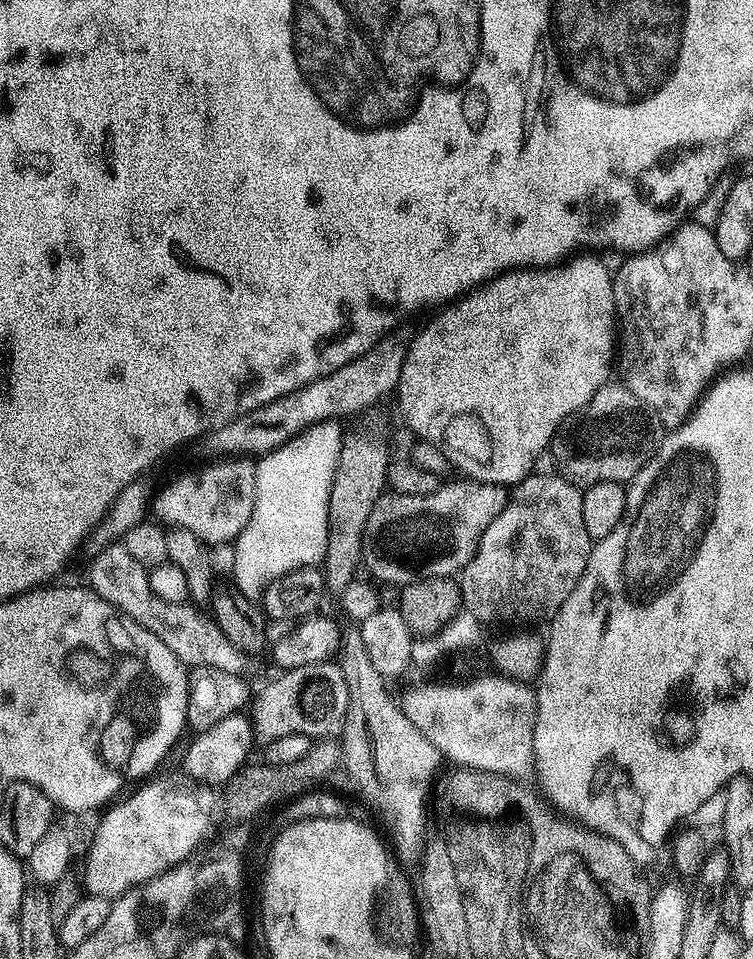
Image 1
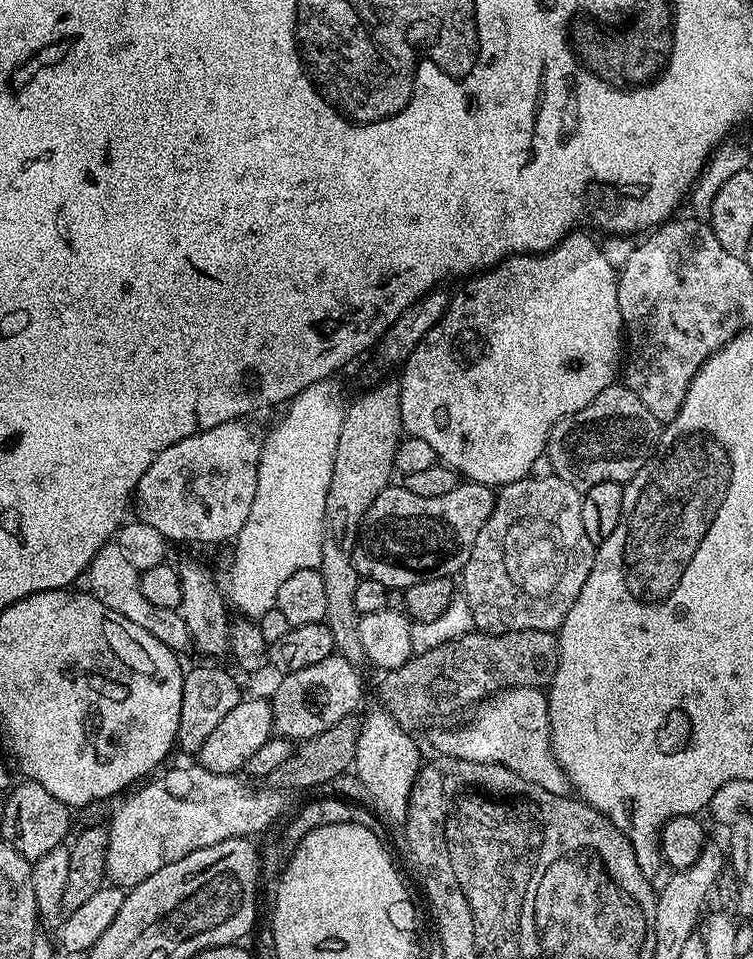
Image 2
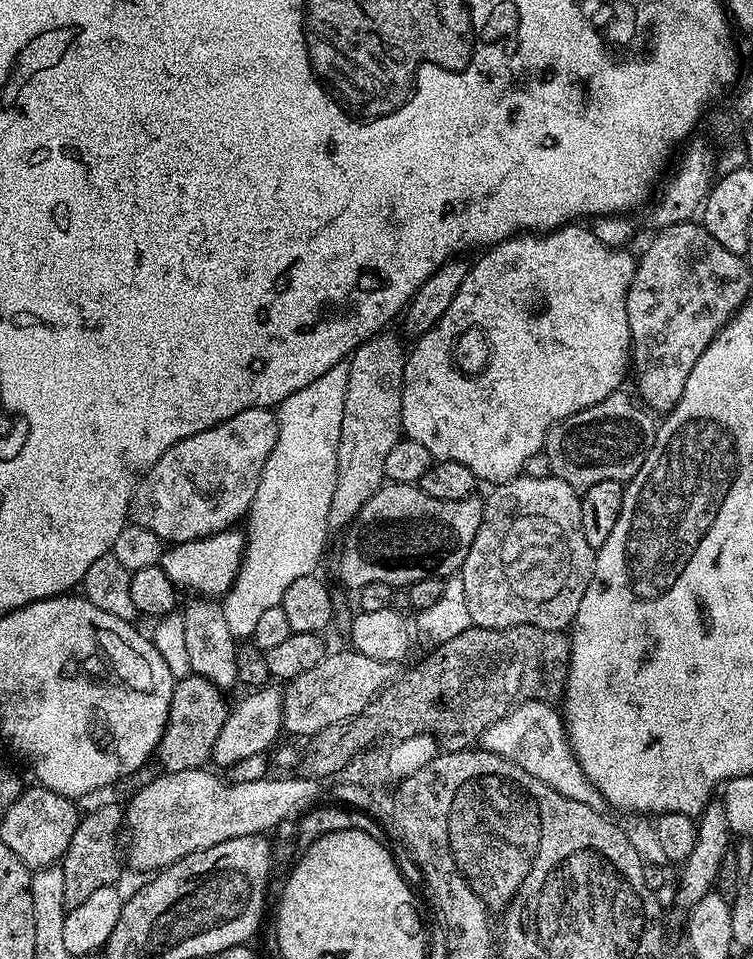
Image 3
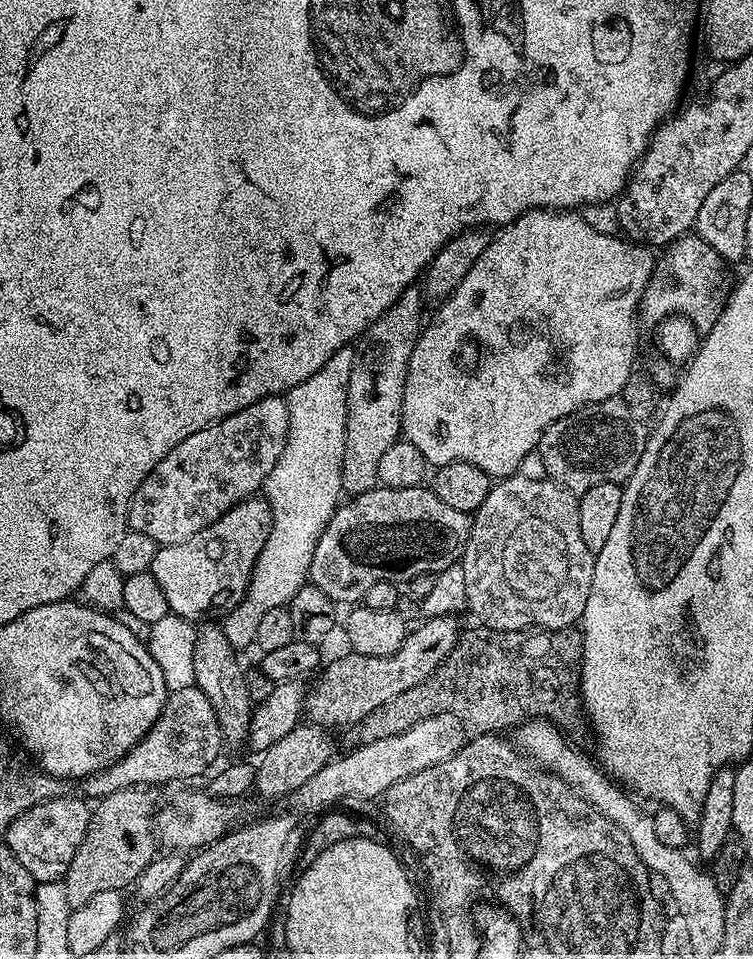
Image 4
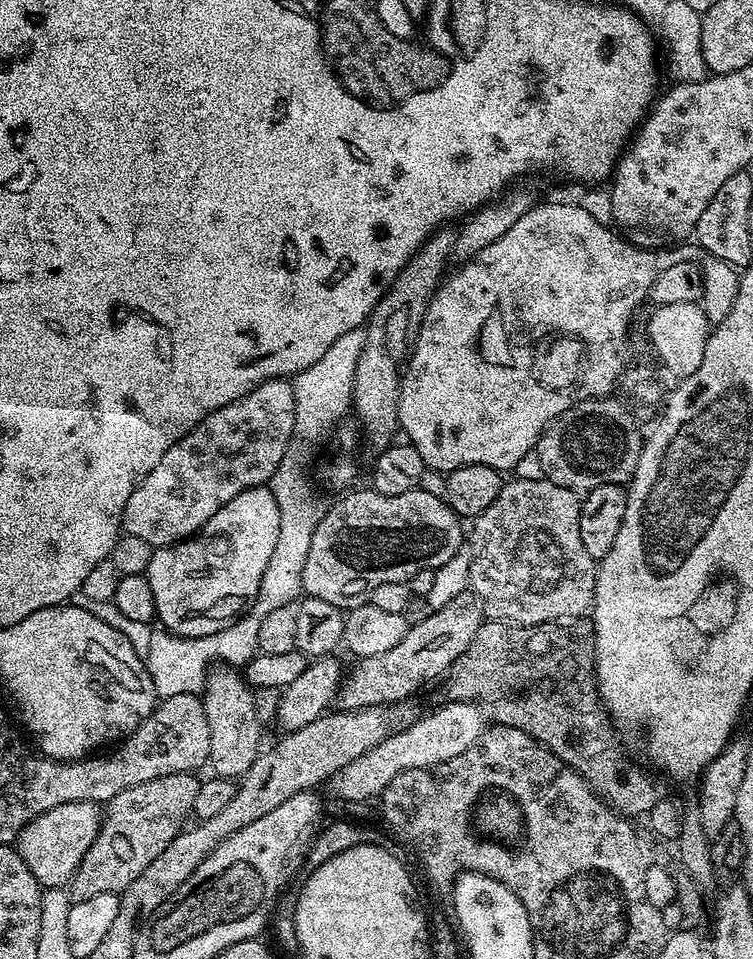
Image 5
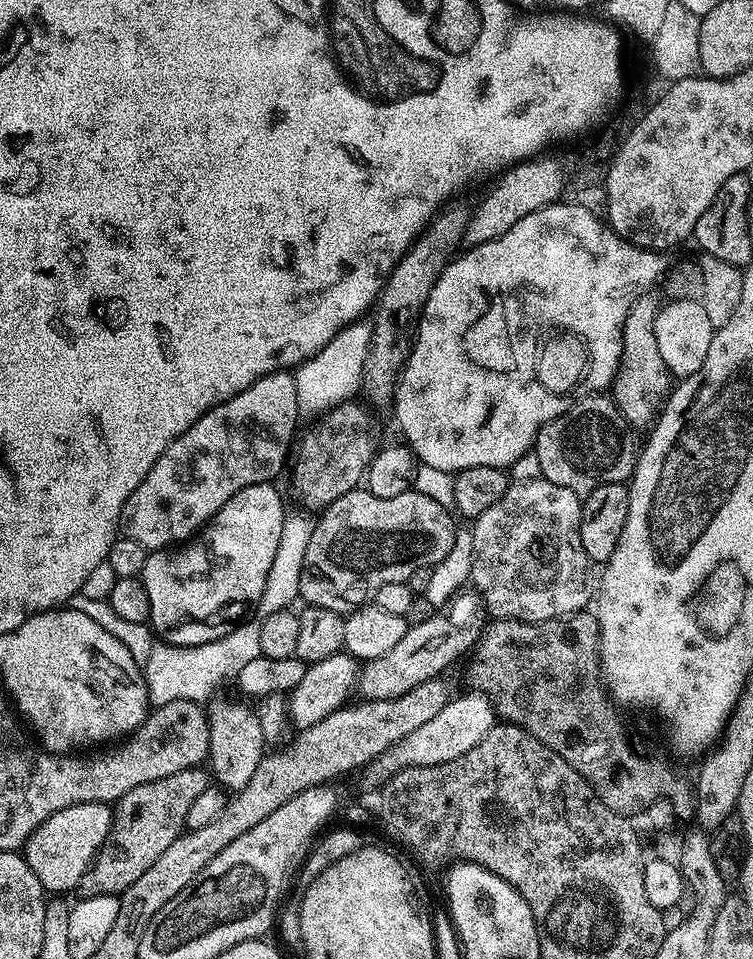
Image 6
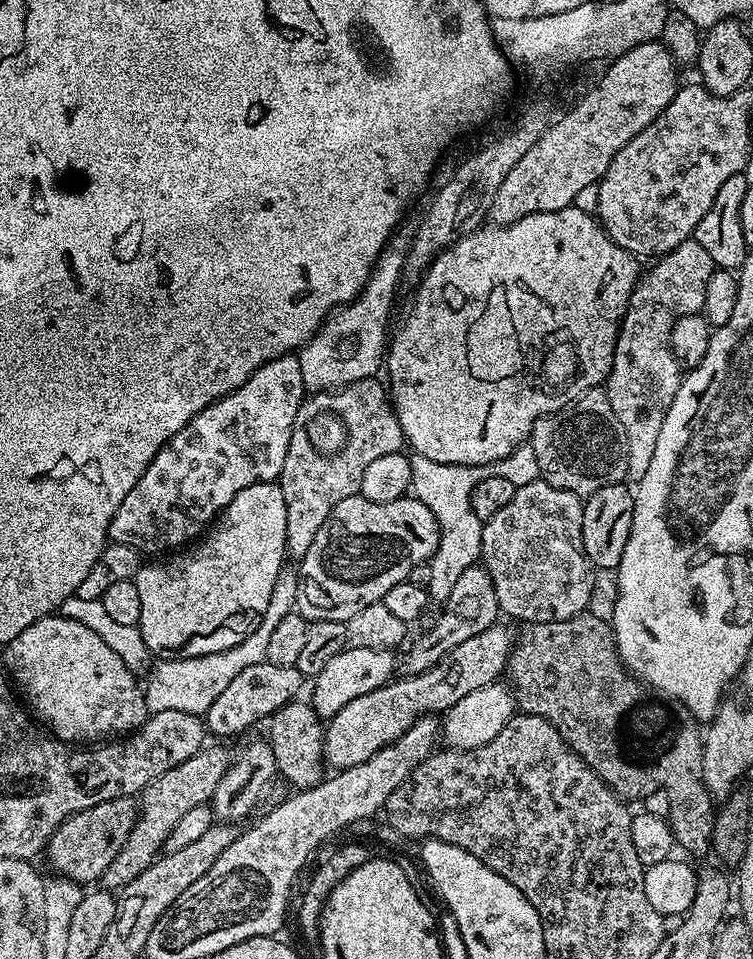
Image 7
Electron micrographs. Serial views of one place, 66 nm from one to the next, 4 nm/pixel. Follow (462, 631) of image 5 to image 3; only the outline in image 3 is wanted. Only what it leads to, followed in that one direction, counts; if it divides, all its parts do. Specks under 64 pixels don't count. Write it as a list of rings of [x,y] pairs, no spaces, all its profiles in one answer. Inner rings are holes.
[[[329,651],[322,658],[322,662],[318,662],[318,666],[313,666],[312,669],[306,670],[306,674],[298,674],[298,678],[287,681],[283,689],[282,706],[285,733],[293,732],[296,736],[311,738],[317,732],[326,730],[326,726],[351,720],[388,687],[394,676],[389,665],[374,658],[366,658],[366,654],[361,652],[347,651]]]

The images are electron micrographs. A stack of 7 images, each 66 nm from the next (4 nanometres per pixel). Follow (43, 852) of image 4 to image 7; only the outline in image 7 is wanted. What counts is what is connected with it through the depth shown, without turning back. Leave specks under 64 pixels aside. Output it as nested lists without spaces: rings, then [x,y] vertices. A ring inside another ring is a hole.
[[[119,796],[110,802],[98,802],[78,814],[63,820],[48,840],[46,857],[57,869],[59,875],[68,880],[85,882],[99,881],[103,877],[106,866],[114,862],[118,850],[126,842],[130,830],[136,824],[138,804],[131,796]]]

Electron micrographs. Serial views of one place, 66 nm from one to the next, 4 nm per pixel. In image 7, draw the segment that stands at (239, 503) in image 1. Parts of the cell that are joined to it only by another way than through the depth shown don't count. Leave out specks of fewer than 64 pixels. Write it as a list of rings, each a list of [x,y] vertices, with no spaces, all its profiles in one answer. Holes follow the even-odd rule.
[[[299,355],[279,356],[254,370],[254,374],[250,374],[250,378],[242,382],[238,390],[206,406],[206,410],[182,426],[182,430],[178,430],[178,434],[174,434],[174,438],[170,438],[162,450],[158,450],[154,462],[150,462],[142,478],[134,482],[134,490],[122,498],[122,506],[118,506],[108,527],[109,541],[122,546],[134,546],[134,550],[142,554],[176,548],[187,540],[195,541],[224,511],[238,490],[279,481],[282,462],[286,462],[286,450],[290,450],[294,418],[298,418],[298,410],[305,399],[306,389],[302,382]]]

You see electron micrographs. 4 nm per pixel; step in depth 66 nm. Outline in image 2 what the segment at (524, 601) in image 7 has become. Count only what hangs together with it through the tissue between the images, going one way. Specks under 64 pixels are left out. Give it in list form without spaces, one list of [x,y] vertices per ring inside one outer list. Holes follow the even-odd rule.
[[[531,474],[518,482],[503,485],[495,493],[496,505],[492,508],[486,526],[478,530],[474,550],[462,573],[462,598],[470,606],[472,623],[481,632],[521,632],[538,630],[555,633],[570,614],[574,598],[582,594],[586,578],[596,561],[597,545],[590,542],[582,526],[582,492],[562,482],[562,478],[534,478]]]

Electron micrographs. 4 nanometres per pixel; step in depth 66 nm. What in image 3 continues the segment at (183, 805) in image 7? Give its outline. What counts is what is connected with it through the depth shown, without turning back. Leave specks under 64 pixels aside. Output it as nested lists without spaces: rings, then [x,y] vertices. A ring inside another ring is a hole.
[[[104,804],[93,812],[85,811],[80,818],[78,830],[64,859],[58,867],[62,870],[62,879],[66,889],[66,906],[68,909],[86,902],[94,890],[113,887],[120,876],[120,860],[122,864],[122,836],[120,840],[120,824],[125,823],[126,816],[116,804]]]

